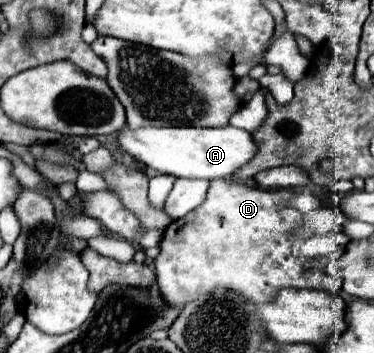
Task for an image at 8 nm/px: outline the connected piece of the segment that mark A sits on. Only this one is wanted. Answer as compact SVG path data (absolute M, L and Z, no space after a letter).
M231 124L223 128L143 126L137 130L129 130L127 126L123 126L117 134L117 144L131 158L135 158L147 168L157 170L159 174L169 174L175 178L205 178L205 180L229 178L237 168L249 162L257 152L253 136L247 130L235 128Z

